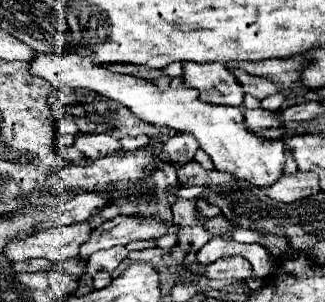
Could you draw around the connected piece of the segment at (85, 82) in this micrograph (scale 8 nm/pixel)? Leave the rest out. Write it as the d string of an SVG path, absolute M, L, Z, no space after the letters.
M72 52L66 54L36 54L30 62L32 76L40 76L52 84L52 88L64 90L64 88L88 88L94 90L110 100L116 100L124 106L128 106L140 120L154 124L158 128L170 128L172 132L188 132L198 142L200 148L212 158L216 170L230 172L238 180L246 180L252 186L270 186L280 176L284 176L284 144L282 140L264 140L262 136L248 132L244 128L244 116L240 108L232 106L216 106L198 100L198 92L186 86L180 88L158 88L154 82L126 76L126 74L114 74L104 66L92 66L86 58L80 58Z

